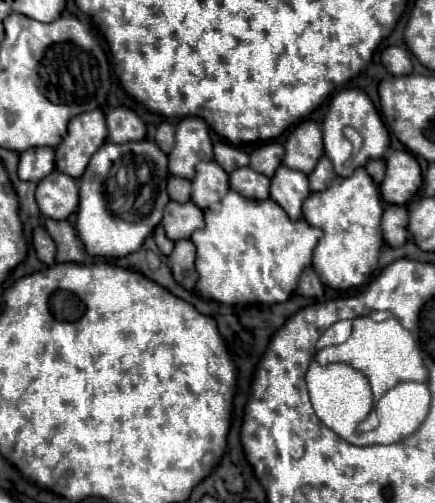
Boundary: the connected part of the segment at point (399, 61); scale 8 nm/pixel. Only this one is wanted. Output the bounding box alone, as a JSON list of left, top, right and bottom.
[381,46,413,76]

